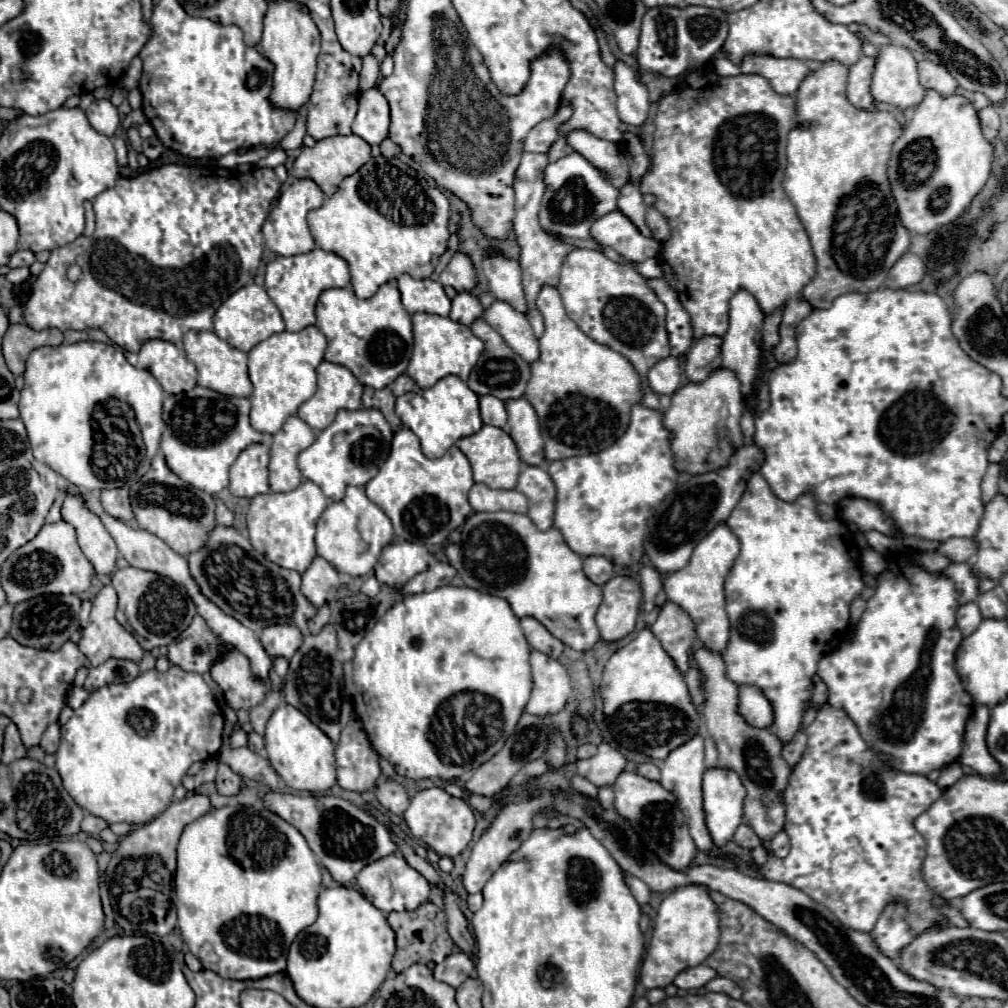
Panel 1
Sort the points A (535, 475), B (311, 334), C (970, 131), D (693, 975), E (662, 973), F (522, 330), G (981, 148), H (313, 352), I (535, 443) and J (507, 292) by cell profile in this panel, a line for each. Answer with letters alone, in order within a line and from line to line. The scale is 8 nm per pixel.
A
B H
C G
D
E
F
I
J

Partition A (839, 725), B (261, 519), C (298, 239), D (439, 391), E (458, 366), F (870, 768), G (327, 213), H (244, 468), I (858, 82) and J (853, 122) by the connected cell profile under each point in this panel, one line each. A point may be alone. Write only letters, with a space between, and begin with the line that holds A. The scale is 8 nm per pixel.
A F
B
C
D
E
G
H
I
J

